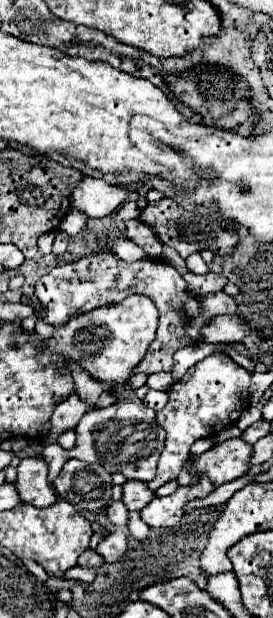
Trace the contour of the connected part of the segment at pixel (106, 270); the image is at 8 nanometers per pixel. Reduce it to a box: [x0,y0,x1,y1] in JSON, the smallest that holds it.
[34,252,238,374]

